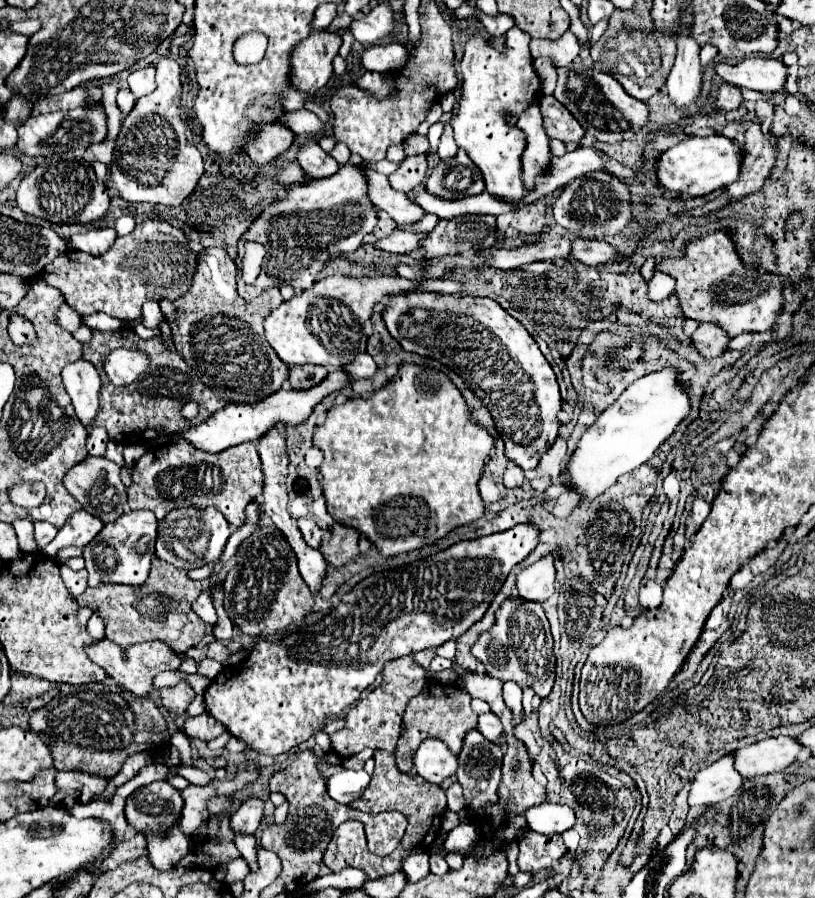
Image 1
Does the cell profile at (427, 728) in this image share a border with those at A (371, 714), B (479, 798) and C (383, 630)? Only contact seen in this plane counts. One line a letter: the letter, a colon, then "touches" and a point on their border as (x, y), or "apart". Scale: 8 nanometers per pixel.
A: touches (403, 715)
B: touches (463, 739)
C: apart

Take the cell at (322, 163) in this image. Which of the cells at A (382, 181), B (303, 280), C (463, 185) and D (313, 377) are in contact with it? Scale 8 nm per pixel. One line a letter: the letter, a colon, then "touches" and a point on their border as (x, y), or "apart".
A: apart
B: touches (325, 177)
C: apart
D: apart

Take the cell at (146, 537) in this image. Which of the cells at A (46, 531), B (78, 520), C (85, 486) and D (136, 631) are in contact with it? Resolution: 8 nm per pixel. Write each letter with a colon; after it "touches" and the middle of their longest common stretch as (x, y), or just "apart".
A: apart
B: touches (95, 536)
C: touches (117, 517)
D: touches (126, 584)

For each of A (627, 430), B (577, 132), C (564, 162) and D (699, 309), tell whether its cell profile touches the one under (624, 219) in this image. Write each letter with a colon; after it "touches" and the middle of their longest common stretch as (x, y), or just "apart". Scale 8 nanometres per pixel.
A: apart
B: apart
C: touches (585, 174)
D: apart

